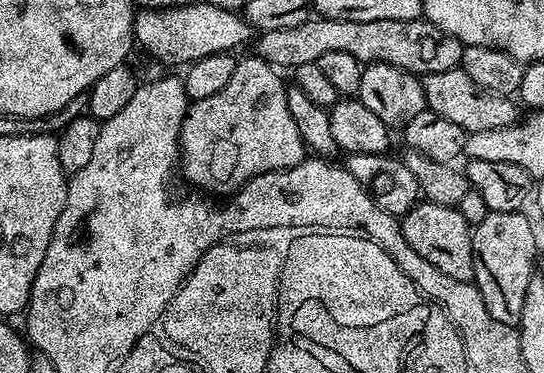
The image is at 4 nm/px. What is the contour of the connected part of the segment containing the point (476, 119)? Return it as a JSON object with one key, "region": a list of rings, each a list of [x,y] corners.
{"region":[[[448,70],[447,72],[431,72],[421,78],[421,88],[426,107],[435,112],[435,116],[443,116],[454,124],[459,124],[469,134],[512,126],[518,121],[519,113],[513,107],[514,99],[496,90],[485,90],[475,80],[471,80],[464,70]]]}

